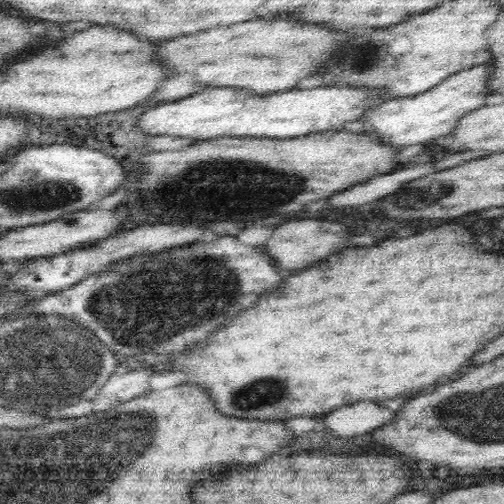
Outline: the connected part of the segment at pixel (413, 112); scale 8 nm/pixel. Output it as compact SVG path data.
M490 64L464 69L448 76L446 80L442 80L440 84L426 92L386 100L360 116L360 122L365 126L365 130L358 133L376 135L377 140L383 140L385 144L394 145L395 148L423 144L426 140L448 136L452 134L452 128L456 126L458 120L486 106L488 102L486 98L493 95L488 89L488 80L492 78L492 72L494 67Z

